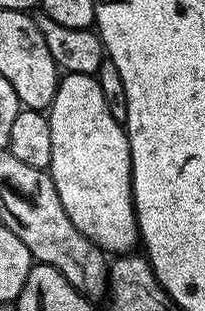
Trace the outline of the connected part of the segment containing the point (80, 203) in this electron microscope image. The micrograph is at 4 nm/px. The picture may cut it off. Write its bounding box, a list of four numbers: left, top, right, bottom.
[47,74,139,253]

